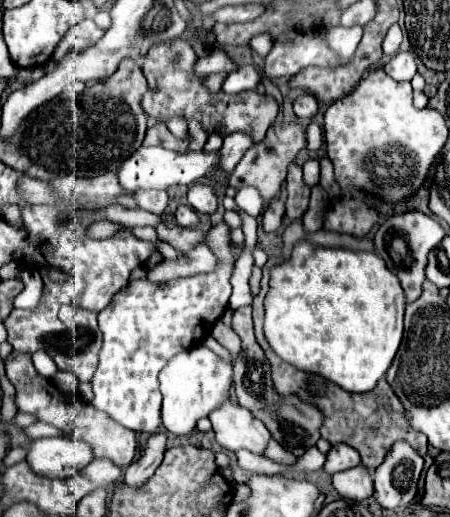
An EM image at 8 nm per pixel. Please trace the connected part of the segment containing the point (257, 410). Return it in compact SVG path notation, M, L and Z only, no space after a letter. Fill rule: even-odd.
M240 308L232 316L232 328L242 340L242 352L234 360L234 390L238 396L238 404L246 410L250 410L256 418L264 422L264 426L270 430L272 438L280 442L286 450L294 452L296 456L302 456L310 446L314 446L320 438L320 426L322 426L322 412L314 408L312 404L306 404L298 400L298 396L282 396L276 392L270 376L270 362L264 356L264 350L254 338L254 326L252 326L252 308Z

